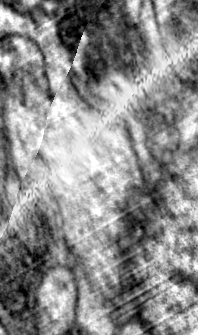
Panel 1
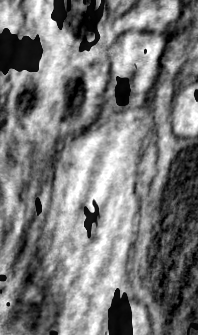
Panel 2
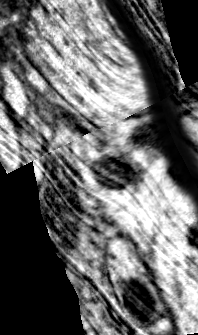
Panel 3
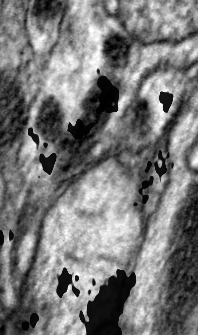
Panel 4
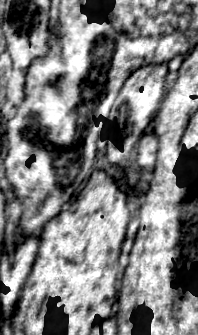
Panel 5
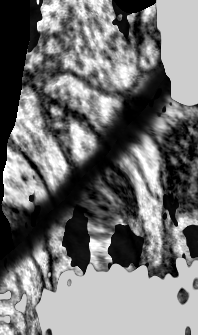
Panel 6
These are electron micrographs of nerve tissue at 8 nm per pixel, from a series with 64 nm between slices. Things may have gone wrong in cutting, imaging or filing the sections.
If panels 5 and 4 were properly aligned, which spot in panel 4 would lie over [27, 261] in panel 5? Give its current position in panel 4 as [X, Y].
[28, 257]

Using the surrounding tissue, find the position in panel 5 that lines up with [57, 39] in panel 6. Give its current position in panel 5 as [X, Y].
[181, 4]

